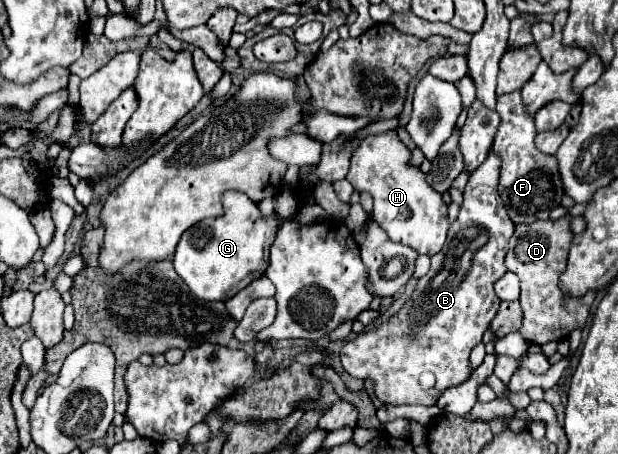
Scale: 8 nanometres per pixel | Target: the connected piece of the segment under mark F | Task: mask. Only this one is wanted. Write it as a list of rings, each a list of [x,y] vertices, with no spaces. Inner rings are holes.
[[[512,91],[508,95],[498,97],[496,111],[498,111],[502,123],[494,137],[492,147],[502,159],[498,189],[500,189],[504,207],[510,215],[510,219],[514,221],[514,225],[548,219],[550,211],[560,205],[560,199],[564,195],[560,175],[558,175],[558,161],[556,161],[556,157],[544,155],[536,149],[534,119],[526,113],[526,107],[522,105],[522,99],[520,99],[520,91]]]

